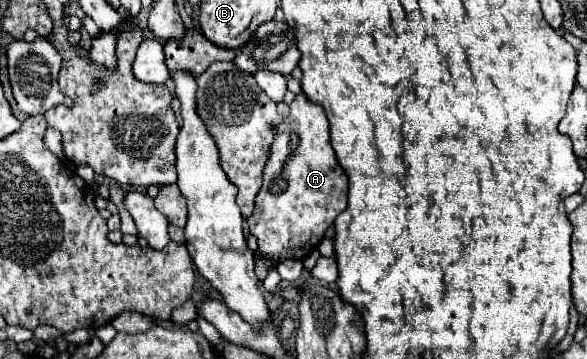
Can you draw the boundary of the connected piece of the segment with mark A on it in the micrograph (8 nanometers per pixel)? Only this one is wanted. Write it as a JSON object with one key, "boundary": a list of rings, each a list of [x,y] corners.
{"boundary":[[[304,93],[290,103],[290,115],[284,119],[270,145],[270,157],[264,167],[264,181],[254,201],[254,211],[246,219],[248,231],[258,239],[256,277],[266,279],[286,259],[304,259],[322,241],[326,229],[338,213],[346,209],[348,179],[336,161],[330,145],[330,127],[324,109],[312,105]]]}

